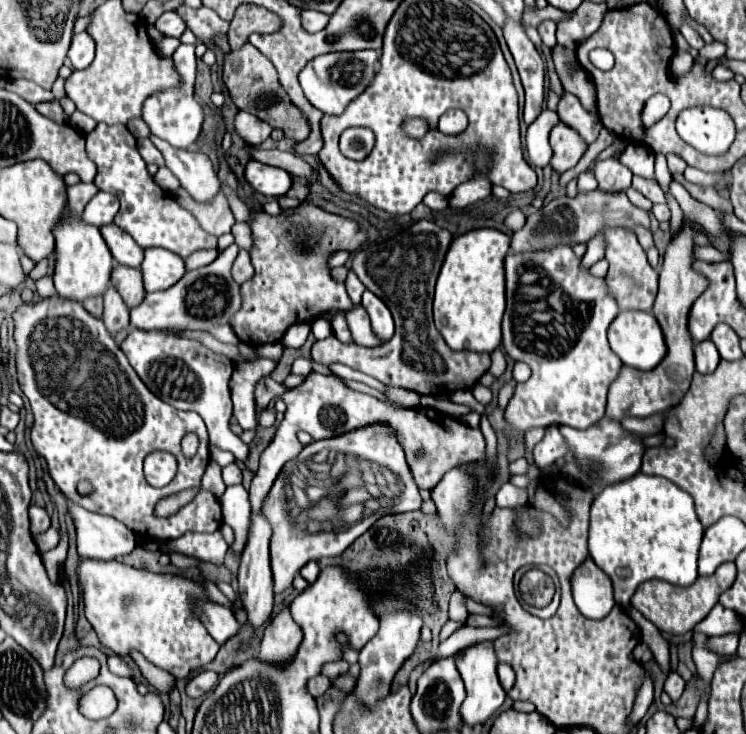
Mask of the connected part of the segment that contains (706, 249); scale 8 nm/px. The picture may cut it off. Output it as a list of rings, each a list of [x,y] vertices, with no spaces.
[[[704,245],[704,247],[694,247],[694,259],[698,259],[698,261],[726,261],[726,259],[730,259],[730,253],[720,253],[720,251],[716,251],[714,247],[710,247],[710,245]]]

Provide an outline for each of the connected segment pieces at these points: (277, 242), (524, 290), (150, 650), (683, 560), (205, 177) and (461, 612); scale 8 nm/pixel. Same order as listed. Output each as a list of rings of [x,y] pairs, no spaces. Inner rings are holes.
[[[248,203],[248,207],[254,215],[254,219],[250,221],[252,237],[254,237],[254,247],[250,251],[250,257],[252,257],[256,275],[240,287],[242,307],[230,319],[230,325],[242,343],[248,343],[248,345],[276,343],[282,339],[286,329],[294,323],[306,323],[332,307],[340,309],[340,311],[348,311],[348,309],[356,307],[350,301],[350,297],[344,289],[344,283],[336,283],[330,277],[330,267],[326,263],[330,253],[334,253],[338,249],[356,251],[366,241],[366,231],[362,231],[356,221],[326,213],[314,205],[300,205],[294,211],[284,211],[280,217],[266,215],[262,209],[254,209],[250,203]]]
[[[558,245],[558,247],[550,247],[550,249],[540,249],[540,251],[524,251],[524,253],[508,253],[504,259],[504,271],[506,271],[506,313],[502,317],[502,347],[506,351],[508,357],[512,357],[514,361],[524,361],[530,365],[532,375],[526,383],[518,383],[516,385],[516,393],[510,399],[508,407],[506,407],[506,421],[518,429],[518,431],[526,431],[530,427],[548,427],[548,423],[556,423],[556,425],[572,425],[572,427],[590,427],[592,423],[596,423],[598,419],[604,417],[606,411],[606,393],[610,383],[618,377],[622,361],[618,359],[618,355],[614,355],[610,351],[608,339],[606,339],[606,331],[610,327],[610,323],[614,321],[614,317],[620,313],[616,299],[610,295],[606,279],[594,277],[590,275],[590,271],[580,267],[580,259],[574,255],[570,245]]]
[[[82,559],[78,565],[78,581],[82,585],[88,623],[96,631],[98,641],[118,657],[130,657],[132,651],[140,651],[152,665],[172,673],[176,679],[188,677],[216,657],[220,645],[194,613],[194,601],[208,599],[202,583],[134,569],[120,561],[98,559]],[[124,597],[132,597],[134,603],[124,607]]]
[[[636,473],[630,479],[606,485],[592,501],[588,551],[610,577],[616,603],[626,609],[636,587],[644,581],[662,579],[680,587],[694,583],[702,533],[704,527],[686,491],[674,487],[668,479]]]
[[[150,135],[156,149],[164,155],[166,167],[180,179],[180,185],[198,201],[208,201],[220,189],[220,181],[212,167],[212,161],[202,151],[188,151],[172,147],[170,143]]]
[[[456,589],[456,593],[450,599],[450,619],[454,619],[454,621],[466,621],[468,611],[466,611],[464,601],[466,601],[466,595],[460,589]]]

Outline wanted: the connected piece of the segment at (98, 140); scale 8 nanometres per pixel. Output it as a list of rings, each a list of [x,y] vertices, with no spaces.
[[[98,123],[94,131],[86,135],[86,153],[96,163],[96,187],[108,191],[120,199],[120,211],[114,217],[114,223],[124,229],[140,247],[164,247],[182,259],[200,249],[218,249],[218,239],[206,235],[198,221],[186,213],[186,209],[174,203],[174,197],[168,191],[162,191],[152,175],[146,171],[146,163],[136,149],[134,135],[126,125],[106,125]]]

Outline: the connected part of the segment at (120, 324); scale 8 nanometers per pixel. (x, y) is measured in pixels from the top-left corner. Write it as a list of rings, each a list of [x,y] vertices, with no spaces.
[[[108,287],[108,291],[104,293],[104,313],[102,313],[102,321],[106,325],[106,329],[110,331],[110,335],[116,335],[122,329],[128,329],[128,307],[122,303],[122,297],[118,295],[118,291],[114,291],[112,287]]]

